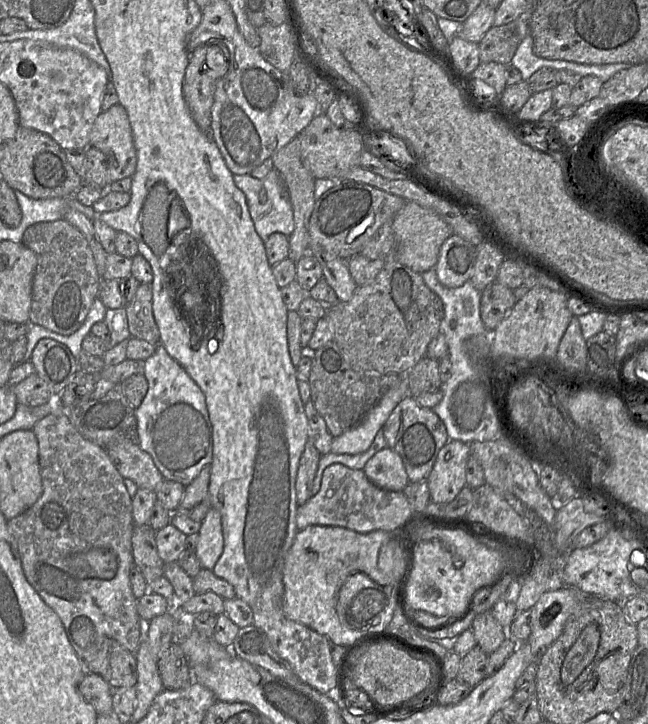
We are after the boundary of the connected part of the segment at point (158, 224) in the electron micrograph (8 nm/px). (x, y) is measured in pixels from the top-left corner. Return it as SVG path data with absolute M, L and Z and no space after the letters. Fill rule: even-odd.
M163 183L154 186L144 200L140 211L142 238L156 256L161 256L172 239L171 224L175 214L173 194Z

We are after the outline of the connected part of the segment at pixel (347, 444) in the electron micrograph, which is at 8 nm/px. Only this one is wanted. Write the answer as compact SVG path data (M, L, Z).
M406 377L391 387L355 428L333 439L331 453L356 455L367 451L394 408L409 395Z

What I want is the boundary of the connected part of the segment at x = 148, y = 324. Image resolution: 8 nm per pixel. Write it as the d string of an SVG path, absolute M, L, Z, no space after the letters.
M140 284L133 299L125 304L131 337L160 344L160 333L153 316L152 285Z

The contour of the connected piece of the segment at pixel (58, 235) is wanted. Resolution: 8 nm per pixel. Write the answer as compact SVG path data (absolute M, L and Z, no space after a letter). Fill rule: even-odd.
M57 220L31 225L24 231L22 243L37 257L29 323L64 336L75 333L98 297L102 280L86 238L69 222Z

